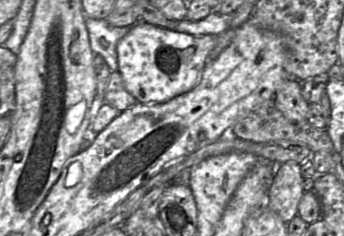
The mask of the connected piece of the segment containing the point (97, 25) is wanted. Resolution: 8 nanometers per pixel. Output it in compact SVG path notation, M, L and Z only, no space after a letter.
M86 17L91 49L94 54L101 55L111 71L118 71L117 44L128 33L131 27L115 27L106 19Z

